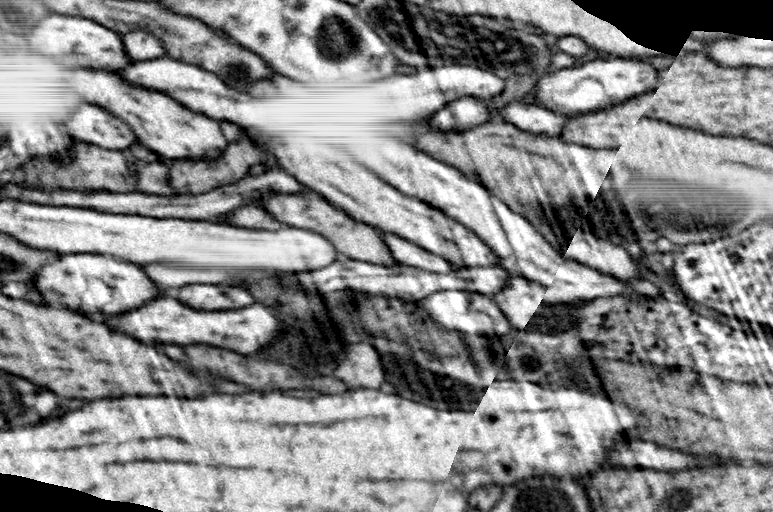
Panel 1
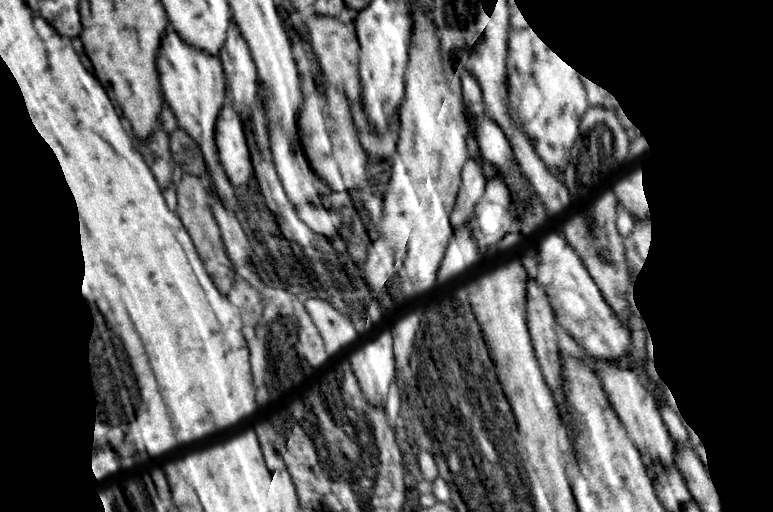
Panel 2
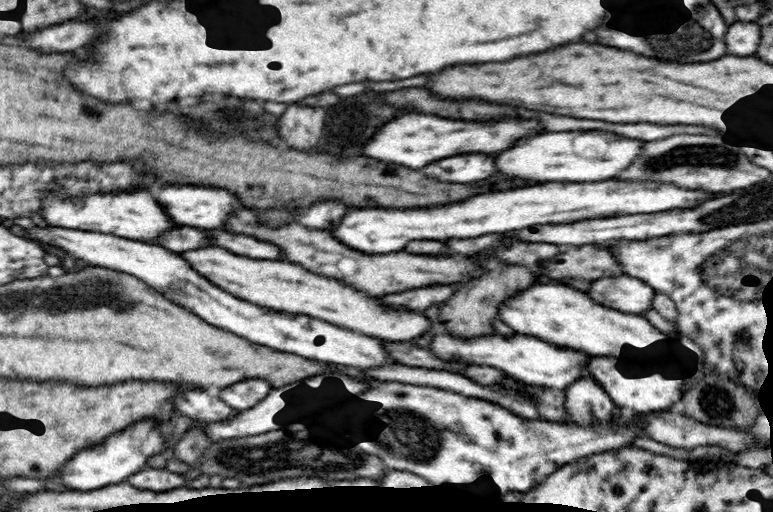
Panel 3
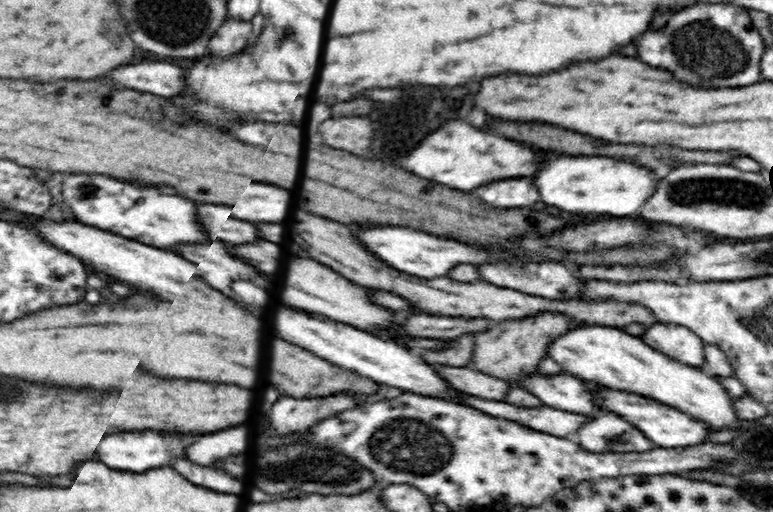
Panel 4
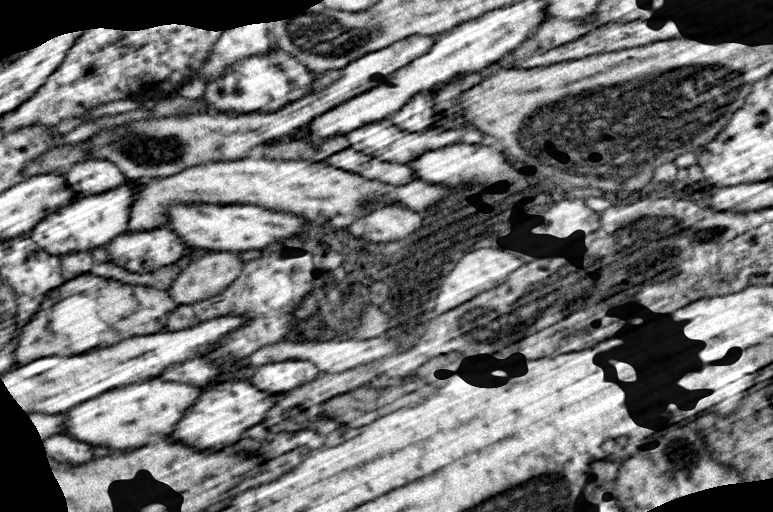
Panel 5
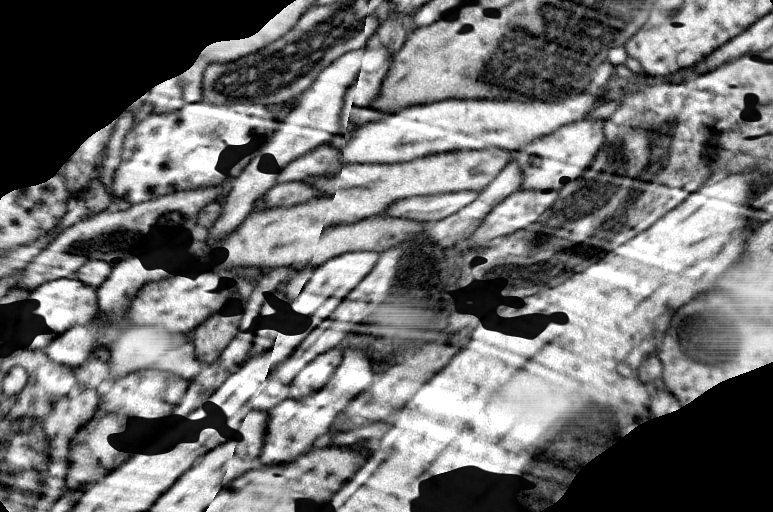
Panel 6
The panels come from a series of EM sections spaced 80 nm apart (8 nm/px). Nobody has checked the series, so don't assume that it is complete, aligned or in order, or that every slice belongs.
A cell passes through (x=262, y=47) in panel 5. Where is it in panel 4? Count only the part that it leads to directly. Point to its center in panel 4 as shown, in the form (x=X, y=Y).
(x=410, y=503)

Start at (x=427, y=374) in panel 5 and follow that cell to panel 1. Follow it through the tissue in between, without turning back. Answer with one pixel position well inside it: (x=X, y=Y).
(x=362, y=367)

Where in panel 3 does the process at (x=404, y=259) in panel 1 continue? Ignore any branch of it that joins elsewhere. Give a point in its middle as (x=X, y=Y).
(x=246, y=245)

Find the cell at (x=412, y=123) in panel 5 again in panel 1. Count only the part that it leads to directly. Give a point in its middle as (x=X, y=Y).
(x=465, y=112)

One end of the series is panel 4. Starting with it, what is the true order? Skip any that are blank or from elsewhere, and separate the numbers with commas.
4, 3, 1, 6, 2, 5

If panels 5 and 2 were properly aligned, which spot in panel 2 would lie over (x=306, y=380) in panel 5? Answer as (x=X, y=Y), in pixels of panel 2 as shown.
(x=222, y=169)

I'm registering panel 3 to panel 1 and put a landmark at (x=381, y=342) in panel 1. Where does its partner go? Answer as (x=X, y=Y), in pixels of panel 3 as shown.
(x=289, y=155)

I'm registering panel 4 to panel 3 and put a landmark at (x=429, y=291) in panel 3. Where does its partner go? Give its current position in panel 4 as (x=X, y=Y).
(x=473, y=319)

